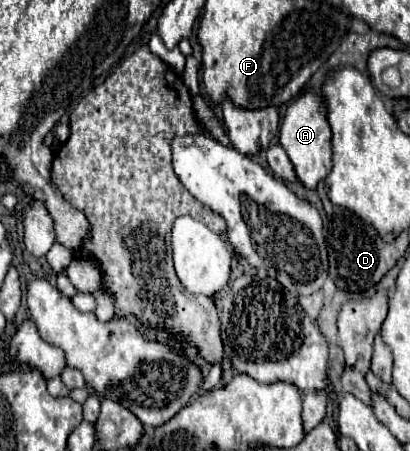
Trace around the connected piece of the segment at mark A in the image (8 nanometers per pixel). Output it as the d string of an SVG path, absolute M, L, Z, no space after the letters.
M309 91L289 105L281 123L279 143L287 151L299 183L305 189L317 189L317 183L323 181L331 171L331 129L327 127L327 119L323 115L323 101L319 99L317 91Z

